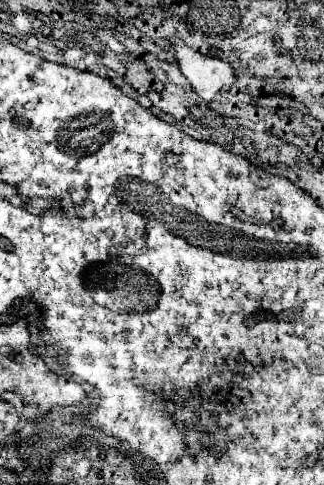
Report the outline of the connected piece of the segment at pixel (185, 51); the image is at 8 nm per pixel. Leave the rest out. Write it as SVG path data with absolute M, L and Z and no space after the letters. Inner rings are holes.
M176 42L174 48L182 74L188 78L194 92L204 102L210 102L214 94L224 88L224 84L232 84L236 80L234 70L228 62L222 62L212 56L202 56L188 48L184 42Z

